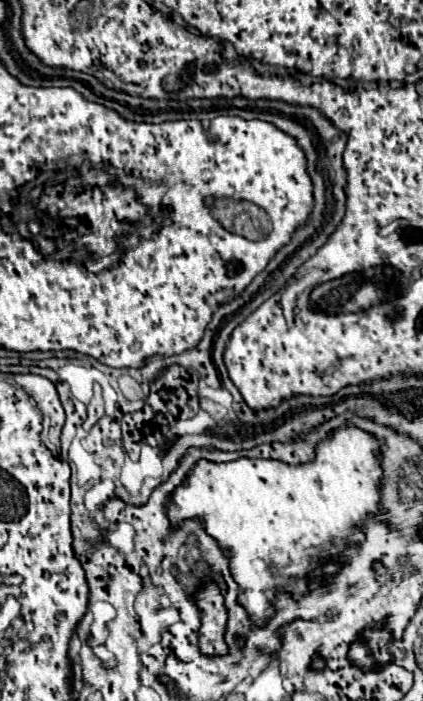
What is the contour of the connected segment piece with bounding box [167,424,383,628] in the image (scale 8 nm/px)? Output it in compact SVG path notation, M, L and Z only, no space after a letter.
M341 426L333 430L331 436L323 438L315 446L315 458L305 464L285 464L271 458L237 458L233 462L209 462L199 460L183 484L179 484L167 502L167 518L171 532L179 530L185 520L201 520L205 532L217 540L223 556L229 560L231 576L239 586L237 604L247 612L249 620L255 626L265 626L275 610L273 596L275 592L289 592L300 599L308 592L303 577L321 574L332 575L339 566L332 564L329 558L338 555L343 546L355 546L365 540L363 524L369 516L381 514L381 462L379 462L381 440L369 432L363 432L357 426Z

